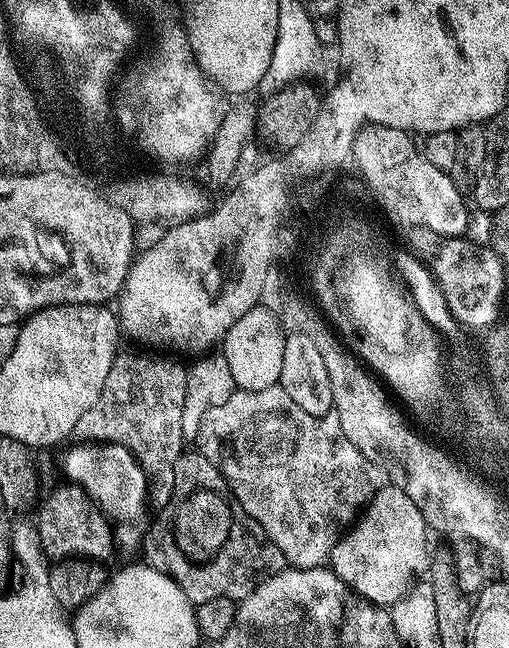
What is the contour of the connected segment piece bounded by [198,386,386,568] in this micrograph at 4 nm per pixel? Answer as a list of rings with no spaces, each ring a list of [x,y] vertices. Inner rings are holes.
[[[279,386],[266,390],[246,390],[245,392],[238,390],[234,394],[230,394],[230,398],[226,398],[226,402],[215,404],[213,408],[206,410],[200,423],[199,444],[201,450],[204,451],[201,452],[203,459],[216,465],[224,475],[225,485],[229,489],[232,487],[232,492],[236,495],[233,496],[235,503],[240,504],[242,510],[246,510],[246,514],[250,514],[250,518],[254,518],[254,522],[258,522],[258,526],[262,526],[262,530],[266,530],[266,534],[274,542],[274,546],[278,546],[278,550],[282,550],[289,565],[294,568],[321,567],[331,557],[334,546],[340,540],[341,535],[352,527],[357,517],[371,504],[376,493],[386,484],[386,473],[383,467],[369,453],[354,446],[354,442],[350,442],[350,438],[346,438],[346,434],[342,430],[342,422],[335,410],[327,412],[324,416],[306,414],[306,410],[302,410],[302,406],[297,406],[294,398],[290,398],[290,394],[286,394],[286,390]]]

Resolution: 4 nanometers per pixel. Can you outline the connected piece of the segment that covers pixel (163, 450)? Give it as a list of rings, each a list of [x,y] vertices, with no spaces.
[[[124,351],[117,355],[110,366],[110,374],[106,374],[106,386],[102,386],[98,402],[78,418],[71,439],[90,442],[94,436],[108,436],[106,444],[117,444],[120,440],[124,440],[122,447],[132,444],[130,450],[136,448],[134,455],[140,452],[138,459],[142,466],[148,464],[146,470],[153,472],[160,480],[160,488],[164,488],[164,484],[178,484],[176,463],[180,460],[180,451],[186,447],[182,434],[182,406],[186,406],[188,368],[171,360],[176,359],[171,355],[152,355],[156,356]]]

